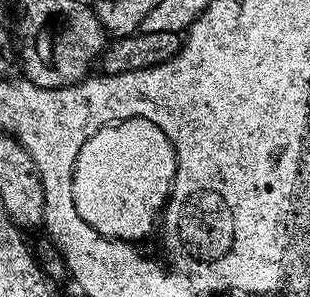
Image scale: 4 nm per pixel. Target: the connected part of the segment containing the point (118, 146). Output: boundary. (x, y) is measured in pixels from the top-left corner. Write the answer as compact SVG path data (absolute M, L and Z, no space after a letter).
M151 120L148 124L132 121L131 124L123 124L123 128L107 126L107 132L95 130L99 136L95 135L95 140L91 140L87 148L83 148L79 164L70 164L69 186L66 187L65 194L70 197L71 204L75 204L74 212L83 212L81 223L84 226L90 222L93 230L100 232L108 240L140 242L154 228L156 231L163 207L171 198L171 185L176 174L175 148L165 130L161 130L161 126L153 126Z

